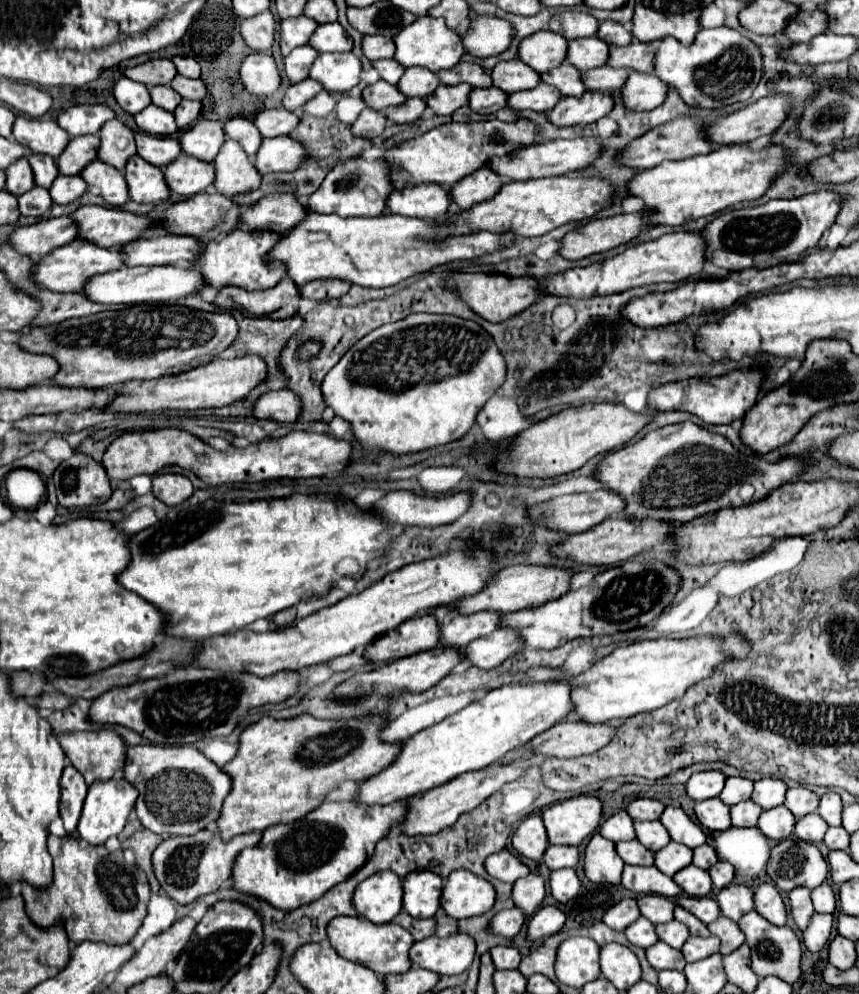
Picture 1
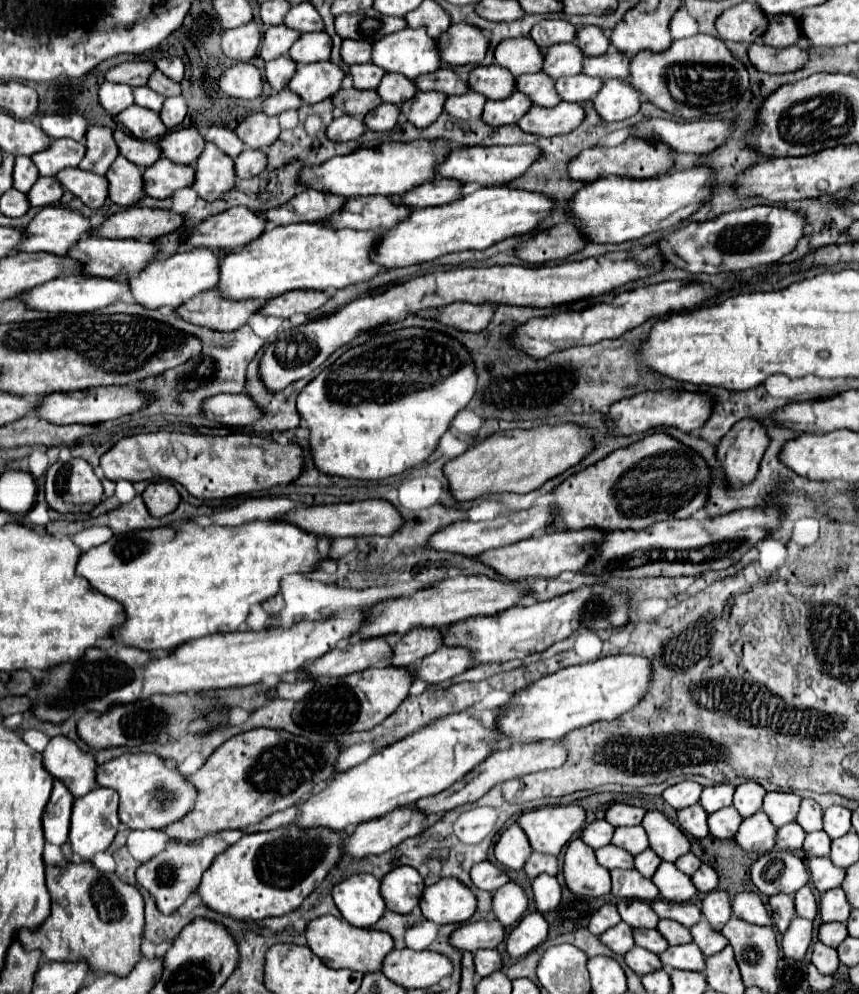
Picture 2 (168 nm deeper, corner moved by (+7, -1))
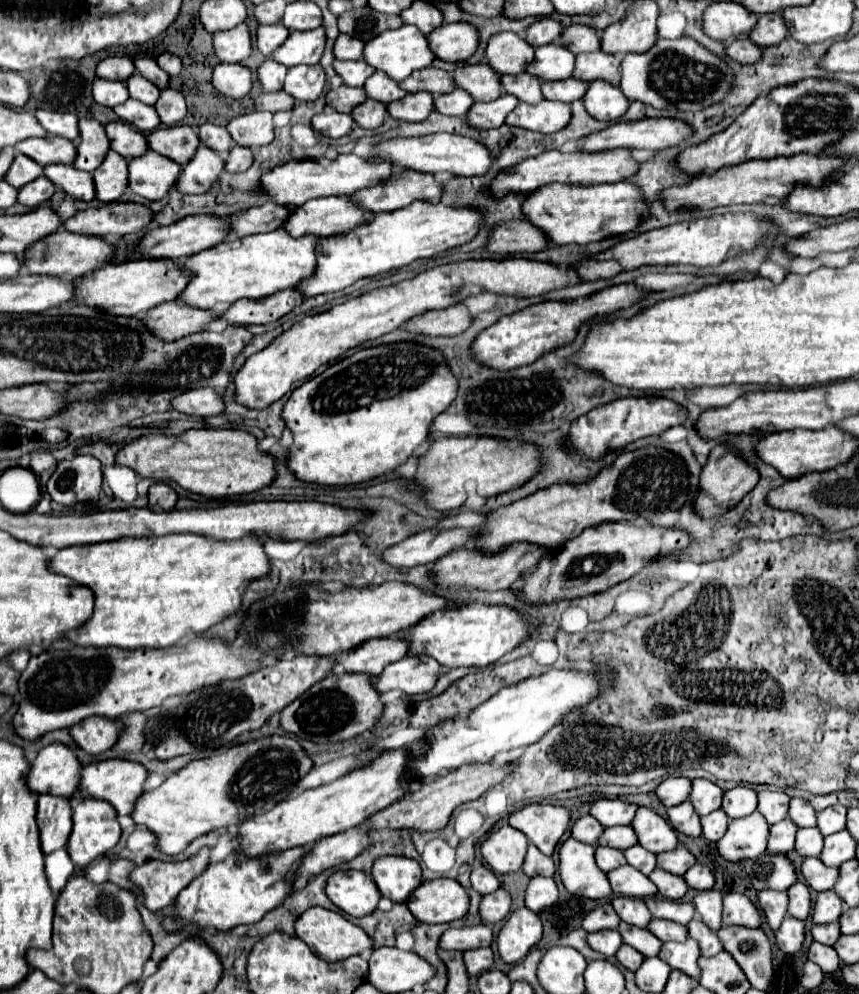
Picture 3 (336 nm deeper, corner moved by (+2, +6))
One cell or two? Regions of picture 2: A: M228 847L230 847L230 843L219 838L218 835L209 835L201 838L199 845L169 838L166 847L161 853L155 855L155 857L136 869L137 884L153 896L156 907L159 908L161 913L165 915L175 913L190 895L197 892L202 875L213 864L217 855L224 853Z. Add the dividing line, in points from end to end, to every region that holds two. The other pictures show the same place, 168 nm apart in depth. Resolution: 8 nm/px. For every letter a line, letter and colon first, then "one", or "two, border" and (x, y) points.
A: one

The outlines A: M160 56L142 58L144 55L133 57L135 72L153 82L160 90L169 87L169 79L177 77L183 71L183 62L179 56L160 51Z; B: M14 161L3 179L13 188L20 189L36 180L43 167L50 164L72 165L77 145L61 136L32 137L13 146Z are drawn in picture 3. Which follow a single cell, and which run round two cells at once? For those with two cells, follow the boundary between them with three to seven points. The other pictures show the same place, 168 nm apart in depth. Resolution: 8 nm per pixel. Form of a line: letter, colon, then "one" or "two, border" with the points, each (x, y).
A: two, border (155, 56), (155, 62), (169, 78)
B: two, border (15, 153), (22, 153), (30, 157), (42, 167)

